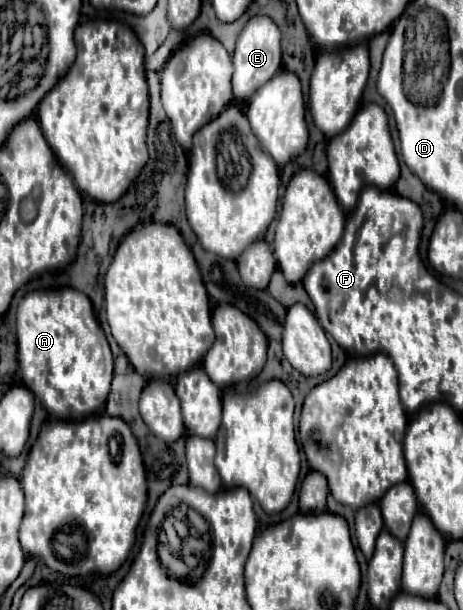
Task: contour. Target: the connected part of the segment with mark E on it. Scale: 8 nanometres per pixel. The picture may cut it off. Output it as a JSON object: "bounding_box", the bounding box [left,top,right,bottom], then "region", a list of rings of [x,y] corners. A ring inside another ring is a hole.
{"bounding_box":[233,16,281,102],"region":[[[253,16],[241,30],[233,52],[233,96],[237,102],[245,102],[251,94],[263,86],[275,72],[281,70],[281,30],[269,16]]]}

